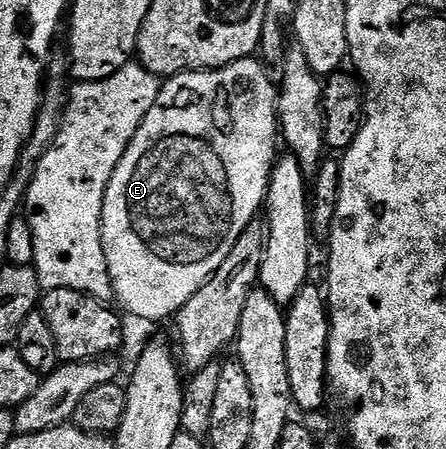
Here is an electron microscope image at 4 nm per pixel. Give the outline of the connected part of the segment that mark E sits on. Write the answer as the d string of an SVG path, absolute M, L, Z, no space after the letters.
M260 58L240 59L231 65L215 71L185 71L181 75L166 78L161 84L161 92L151 105L143 125L129 142L129 148L123 153L111 181L107 185L107 193L103 201L101 214L101 240L103 253L107 257L107 269L113 282L113 293L116 302L121 302L137 319L165 319L176 316L187 301L195 293L199 293L202 285L217 272L219 265L227 261L227 253L235 249L235 241L249 228L250 223L258 218L257 210L262 210L265 196L269 189L269 174L279 158L279 120L277 118L278 88L269 80L266 64Z

